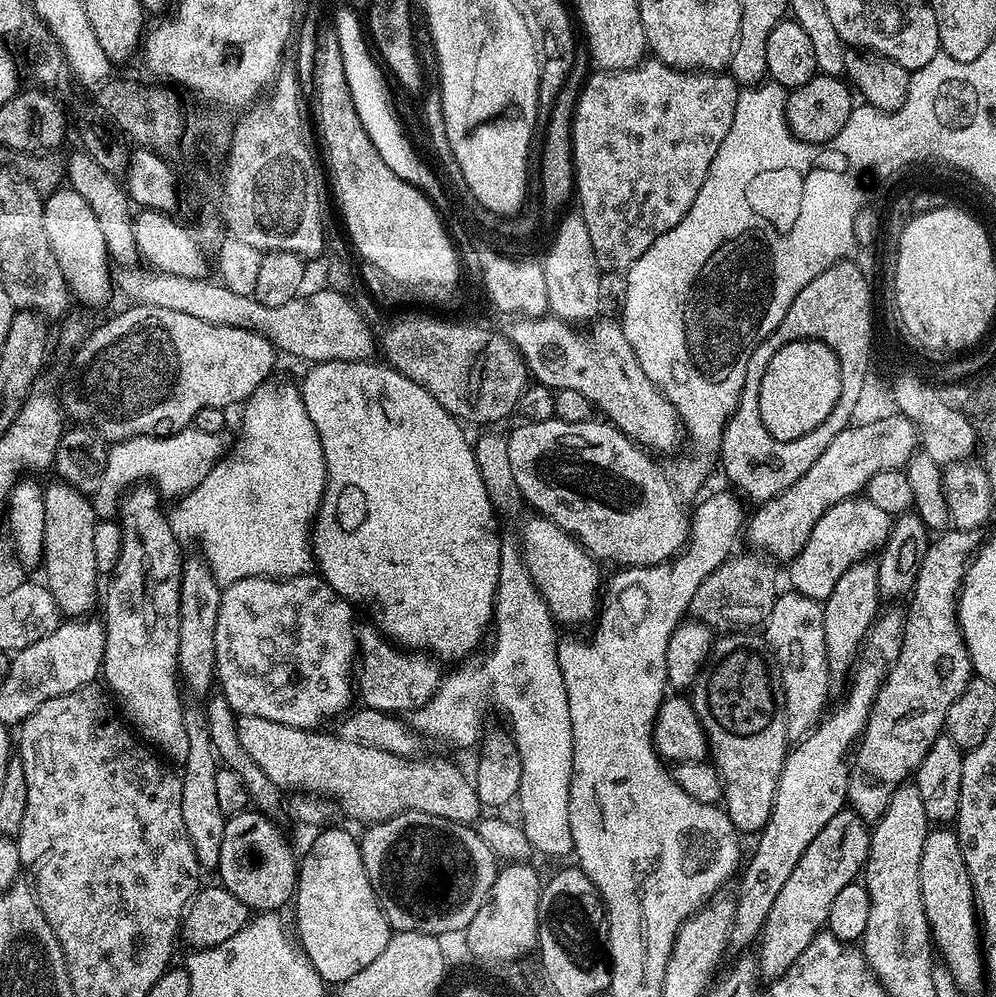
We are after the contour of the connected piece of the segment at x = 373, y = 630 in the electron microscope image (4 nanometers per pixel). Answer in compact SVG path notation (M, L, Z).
M369 626L369 628L357 627L356 631L356 658L354 661L354 688L364 699L364 708L372 708L375 712L387 712L394 714L398 710L411 711L426 703L429 698L436 693L440 686L442 669L431 660L433 657L424 650L405 650L389 640L379 628Z

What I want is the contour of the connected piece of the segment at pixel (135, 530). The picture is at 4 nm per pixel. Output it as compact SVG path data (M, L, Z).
M140 482L135 486L129 487L127 491L120 496L118 500L118 527L120 529L120 549L116 555L116 562L112 566L112 571L107 577L108 585L102 588L102 608L104 604L104 616L102 615L102 623L104 626L104 663L102 665L102 680L106 685L107 691L118 701L119 707L124 707L123 715L126 717L127 723L143 739L147 741L153 749L158 750L161 757L167 758L173 765L180 766L184 763L184 759L189 753L189 743L186 738L186 726L184 725L184 704L180 702L180 690L176 686L178 684L178 602L180 601L180 583L182 582L182 566L184 565L184 556L180 552L180 544L176 541L176 532L172 529L170 521L164 517L164 512L160 509L160 500L162 496L159 491L151 483Z

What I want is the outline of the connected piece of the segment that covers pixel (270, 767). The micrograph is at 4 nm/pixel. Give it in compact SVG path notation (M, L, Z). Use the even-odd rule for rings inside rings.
M237 715L236 725L238 742L242 742L246 754L262 766L266 776L281 790L296 788L292 790L331 798L356 820L375 822L389 810L429 812L461 822L475 821L481 815L482 805L469 773L467 776L444 756L412 760L416 758L376 748L351 735L335 736L332 732L296 728L258 716Z

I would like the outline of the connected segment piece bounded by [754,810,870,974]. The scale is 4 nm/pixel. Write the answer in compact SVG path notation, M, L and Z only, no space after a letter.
M833 811L825 819L816 837L806 846L786 880L775 891L755 941L754 956L761 973L779 974L790 967L798 954L810 946L812 937L827 925L830 902L836 890L853 883L861 875L868 856L870 828L864 825L867 824L865 817L859 812L847 811Z

